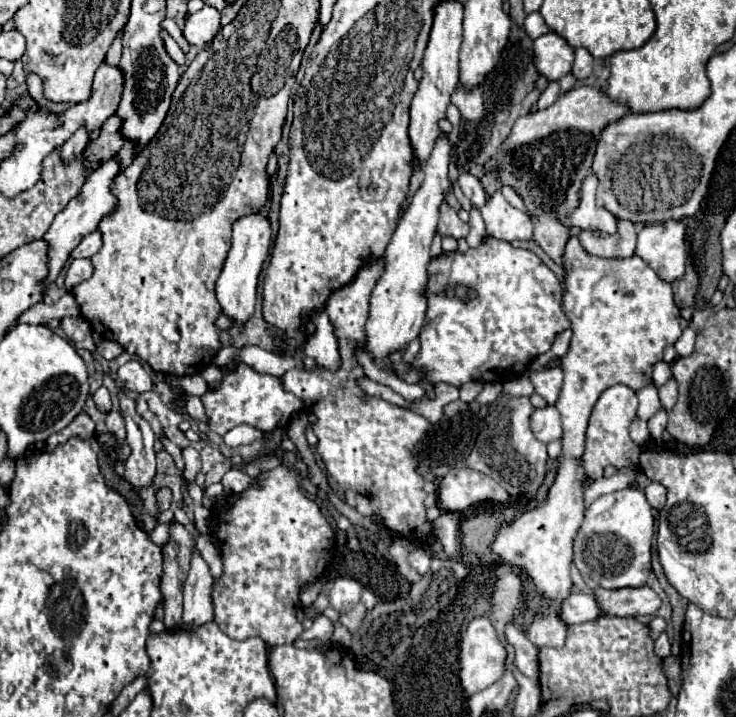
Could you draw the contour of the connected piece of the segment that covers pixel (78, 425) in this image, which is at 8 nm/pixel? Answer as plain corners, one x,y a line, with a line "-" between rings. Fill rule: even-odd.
80,413
68,427
64,427
62,431
54,433
48,441
46,441
46,449
54,449
58,443
64,443
66,439
70,439
72,435
82,435
82,439
88,439
88,437
94,437
94,421
86,415
86,413

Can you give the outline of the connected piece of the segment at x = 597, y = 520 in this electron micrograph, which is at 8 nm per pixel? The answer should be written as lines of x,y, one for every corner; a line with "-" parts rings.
626,487
598,497
586,511
586,519
574,539
574,563
586,585
594,587
642,587
650,575
654,517
644,491

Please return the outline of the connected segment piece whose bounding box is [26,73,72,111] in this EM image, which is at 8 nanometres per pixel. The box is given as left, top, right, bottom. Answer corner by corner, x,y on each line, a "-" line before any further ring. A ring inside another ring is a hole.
29,73
26,79
26,84
30,95
39,105
46,107
46,109
52,109
52,111
64,111
66,107
72,107
70,103
54,103
48,101
43,95
42,80
36,74

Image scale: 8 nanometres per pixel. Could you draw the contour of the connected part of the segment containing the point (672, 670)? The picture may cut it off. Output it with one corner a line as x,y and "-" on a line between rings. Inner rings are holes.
670,655
670,657
664,657
662,661
664,661
666,679
668,679
668,689
670,689
670,693
676,697
678,691
680,691
680,687
682,687
682,683
680,683
680,679
682,679
680,661
678,661
676,657
672,657
672,655

